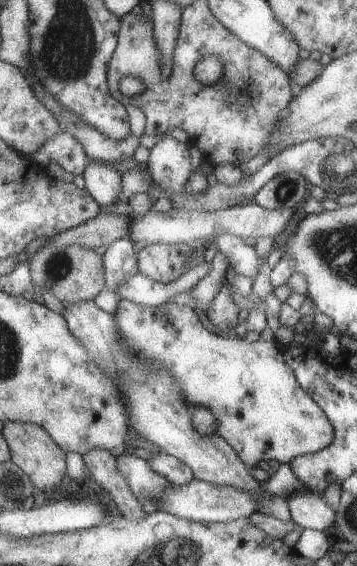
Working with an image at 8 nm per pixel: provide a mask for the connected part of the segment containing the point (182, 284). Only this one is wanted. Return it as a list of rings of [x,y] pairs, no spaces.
[[[203,261],[199,266],[184,272],[179,278],[167,284],[149,280],[143,273],[138,272],[118,287],[117,296],[138,305],[163,306],[169,304],[169,300],[179,292],[191,290],[195,283],[208,273],[209,269],[210,262]]]

